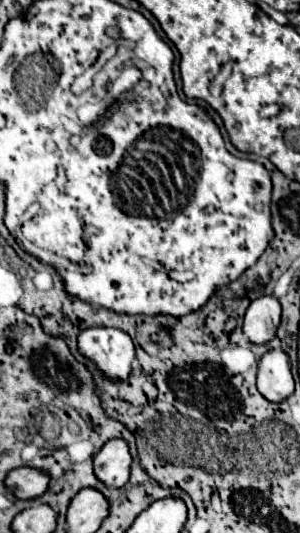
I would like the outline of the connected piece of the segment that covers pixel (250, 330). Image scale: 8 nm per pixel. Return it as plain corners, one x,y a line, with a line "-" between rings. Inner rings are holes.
259,297
255,299
247,313
245,313
245,323
243,323
243,333
247,339
255,345
265,345
269,343
279,327
281,321
281,305
275,297

